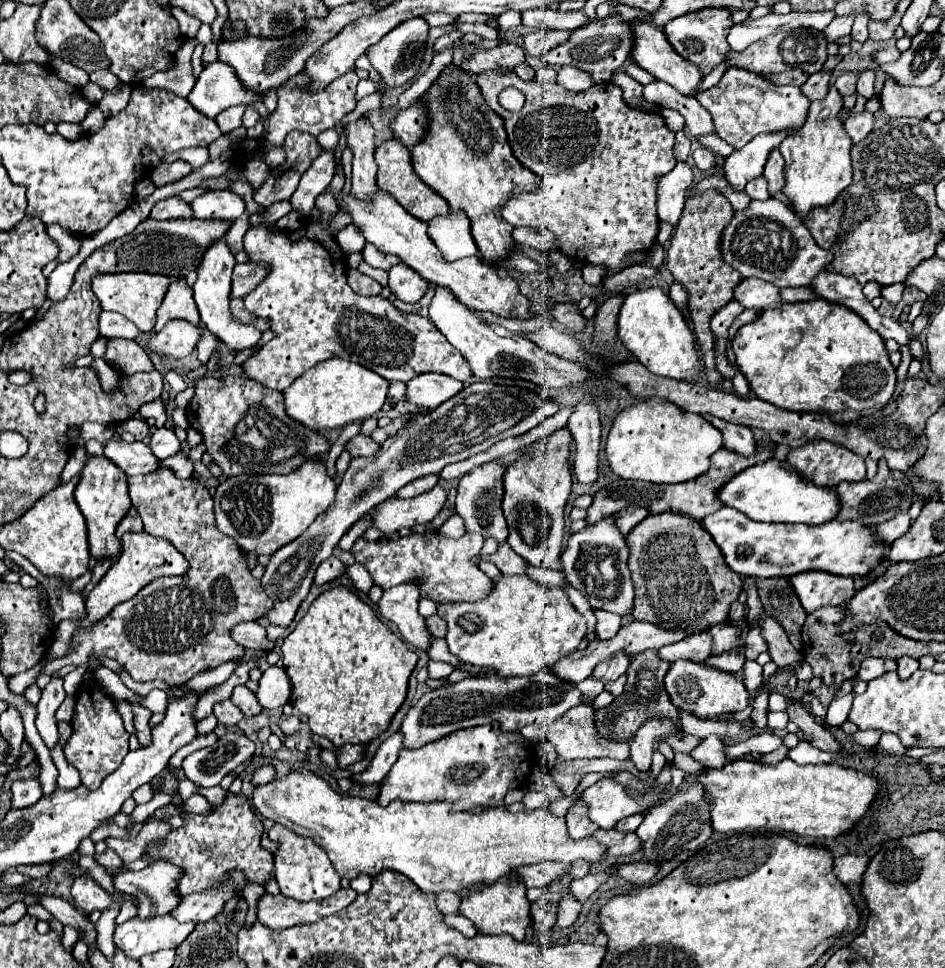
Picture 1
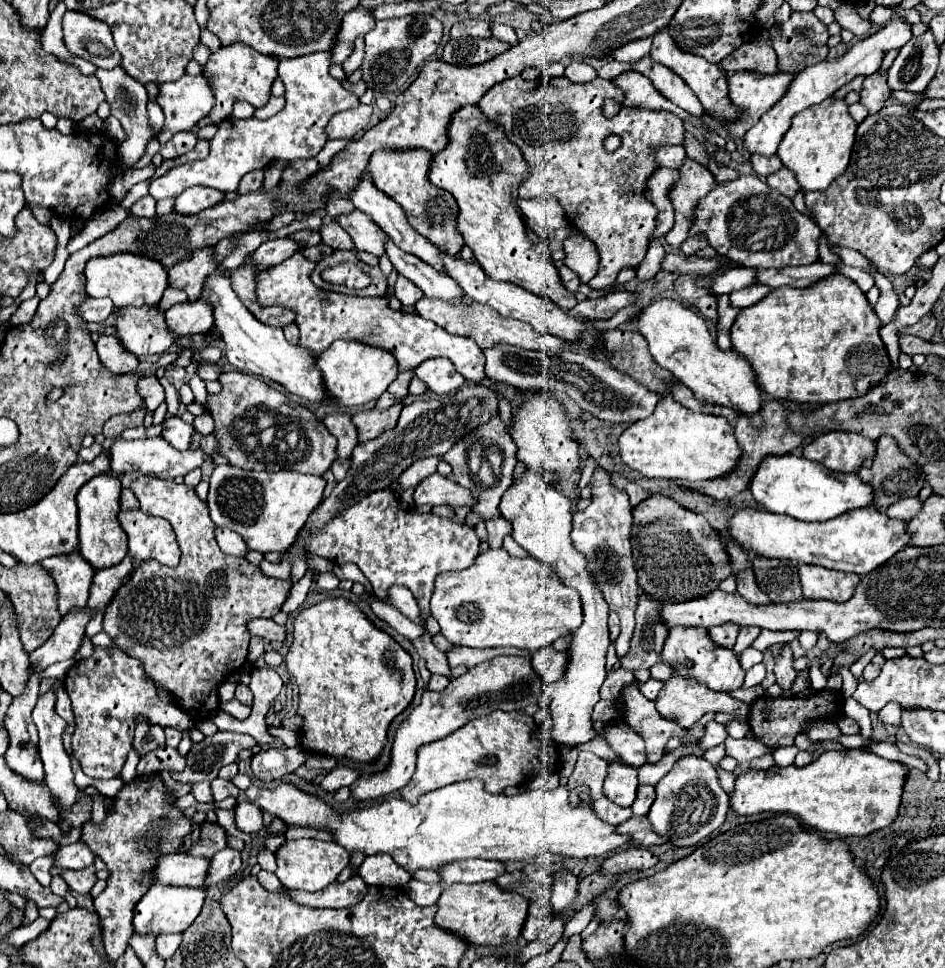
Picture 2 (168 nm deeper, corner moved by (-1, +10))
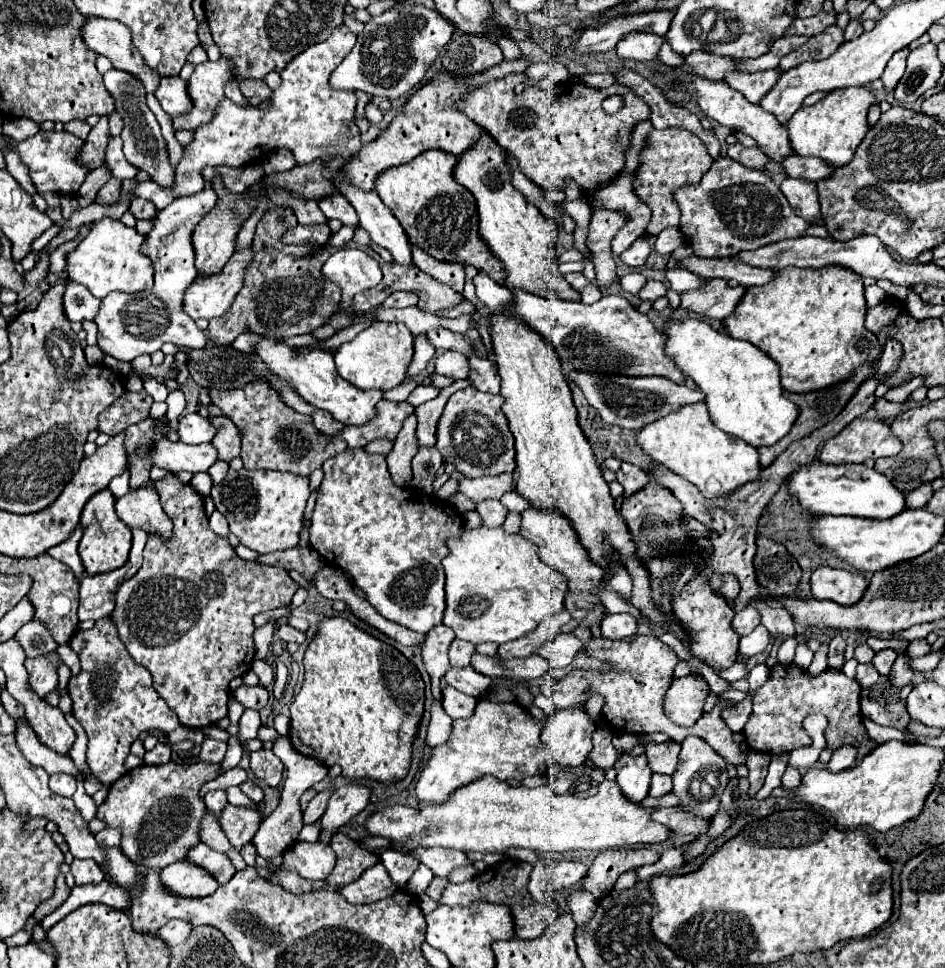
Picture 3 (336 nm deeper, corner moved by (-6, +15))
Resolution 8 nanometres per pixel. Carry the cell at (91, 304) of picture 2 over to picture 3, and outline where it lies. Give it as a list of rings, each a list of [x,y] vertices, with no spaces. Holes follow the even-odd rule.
[[[68,282],[62,296],[62,306],[68,322],[84,322],[94,320],[96,308],[100,308],[100,300],[92,296],[84,284]]]

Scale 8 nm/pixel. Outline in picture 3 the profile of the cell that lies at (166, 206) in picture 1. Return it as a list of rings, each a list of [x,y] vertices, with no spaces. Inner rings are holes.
[[[134,200],[128,210],[136,220],[150,220],[156,214],[156,208],[152,206],[152,202],[146,202],[146,200]]]

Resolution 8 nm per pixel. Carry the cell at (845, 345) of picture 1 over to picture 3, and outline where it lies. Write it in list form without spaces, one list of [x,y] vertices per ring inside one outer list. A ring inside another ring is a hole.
[[[782,268],[764,286],[746,288],[736,310],[722,320],[732,338],[748,340],[780,366],[782,386],[788,392],[812,392],[848,378],[856,368],[880,356],[878,338],[864,328],[866,300],[862,278],[850,268]]]

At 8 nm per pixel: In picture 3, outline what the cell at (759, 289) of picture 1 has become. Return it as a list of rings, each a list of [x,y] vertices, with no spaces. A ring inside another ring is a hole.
[[[674,268],[674,270],[666,270],[666,280],[670,282],[670,288],[676,290],[676,292],[684,292],[684,290],[694,290],[694,288],[700,288],[704,286],[704,278],[688,272],[688,270],[680,270],[680,268]]]

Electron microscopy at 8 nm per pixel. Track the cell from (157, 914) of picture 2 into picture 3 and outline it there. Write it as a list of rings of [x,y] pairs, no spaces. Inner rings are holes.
[[[188,860],[166,866],[160,878],[164,880],[164,886],[172,888],[172,892],[176,892],[178,896],[208,896],[220,886],[216,878],[208,874],[208,870]]]

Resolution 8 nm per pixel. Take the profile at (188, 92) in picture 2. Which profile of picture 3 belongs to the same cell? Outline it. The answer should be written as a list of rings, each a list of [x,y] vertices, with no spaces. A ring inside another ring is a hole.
[[[178,76],[162,78],[154,96],[160,102],[162,110],[168,112],[172,118],[178,114],[184,114],[184,112],[188,112],[188,108],[192,108],[192,100],[188,100],[188,92],[186,92],[186,82],[180,80]]]

